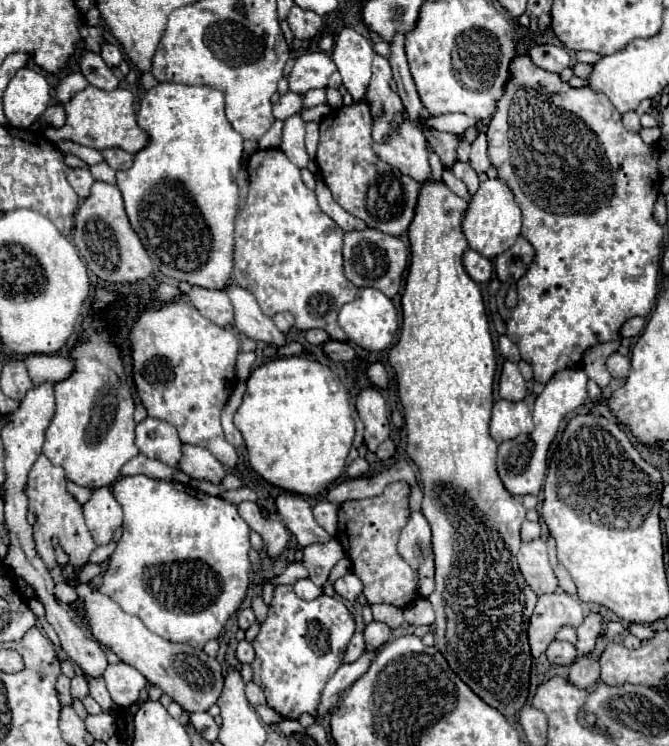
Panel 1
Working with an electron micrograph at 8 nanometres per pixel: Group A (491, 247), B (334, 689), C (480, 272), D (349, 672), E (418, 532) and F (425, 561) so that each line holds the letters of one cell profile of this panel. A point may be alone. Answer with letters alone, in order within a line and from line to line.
A
B D
C
E F

